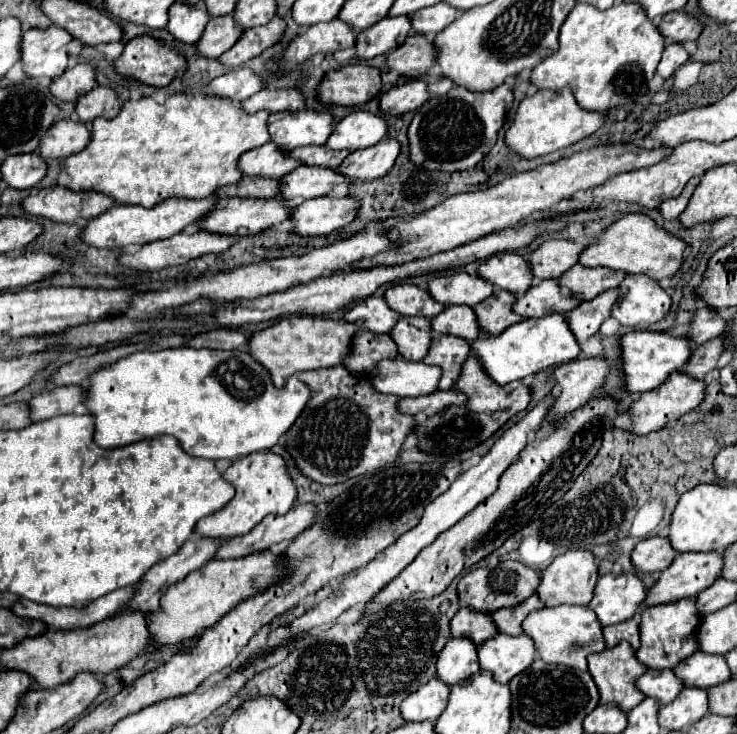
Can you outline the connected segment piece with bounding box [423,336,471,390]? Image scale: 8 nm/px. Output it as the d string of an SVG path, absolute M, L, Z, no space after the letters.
M437 336L433 340L431 350L423 362L443 368L439 390L455 386L455 382L461 378L461 368L463 368L463 362L467 360L469 352L471 352L471 344L463 338Z

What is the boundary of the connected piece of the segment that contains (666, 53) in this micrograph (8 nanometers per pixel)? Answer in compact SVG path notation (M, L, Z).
M669 42L663 50L663 56L661 56L661 62L657 66L657 74L667 80L673 76L673 72L683 66L685 62L689 60L689 54L683 50L681 44L675 44L675 42Z

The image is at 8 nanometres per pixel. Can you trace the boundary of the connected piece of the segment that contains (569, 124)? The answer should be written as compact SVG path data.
M569 88L557 92L535 92L525 96L513 116L511 126L505 132L505 146L521 158L537 158L555 150L563 150L587 136L601 126L601 112L585 112L573 100Z

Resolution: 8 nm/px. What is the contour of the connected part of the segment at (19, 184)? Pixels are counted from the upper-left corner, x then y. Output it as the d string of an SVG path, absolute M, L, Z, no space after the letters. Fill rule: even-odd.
M37 154L7 156L1 164L3 180L15 190L33 188L45 176L45 170L47 170L47 164Z

